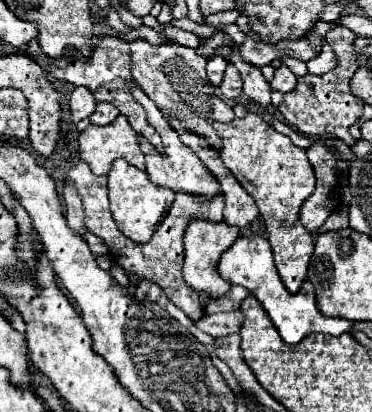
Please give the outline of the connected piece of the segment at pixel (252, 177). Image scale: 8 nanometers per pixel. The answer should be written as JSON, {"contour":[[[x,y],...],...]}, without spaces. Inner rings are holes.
{"contour":[[[252,112],[226,124],[214,122],[214,128],[222,136],[220,156],[224,166],[256,200],[260,216],[266,220],[266,234],[268,242],[272,244],[278,274],[288,292],[296,294],[306,280],[308,262],[314,252],[314,238],[298,218],[302,202],[314,192],[314,170],[306,158],[306,152],[296,148],[288,136],[278,134],[268,122]]]}

